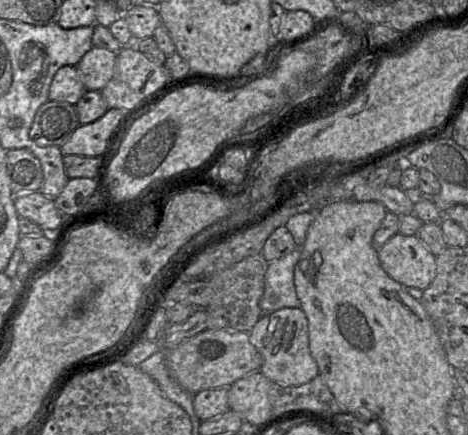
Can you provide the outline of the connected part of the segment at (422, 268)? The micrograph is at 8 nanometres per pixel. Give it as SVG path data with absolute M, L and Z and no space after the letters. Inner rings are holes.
M396 233L378 249L378 258L383 270L403 286L425 290L436 277L436 256L417 235Z

